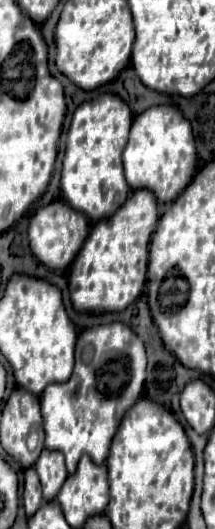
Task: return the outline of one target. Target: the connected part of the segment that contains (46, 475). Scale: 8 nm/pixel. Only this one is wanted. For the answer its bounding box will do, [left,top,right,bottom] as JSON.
[35,450,67,500]

